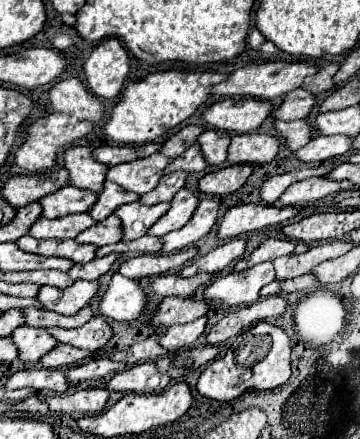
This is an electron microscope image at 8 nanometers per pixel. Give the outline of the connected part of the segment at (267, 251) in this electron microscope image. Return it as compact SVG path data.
M269 238L265 240L255 252L251 252L247 256L247 266L255 266L259 262L265 262L265 260L275 260L279 256L287 256L287 254L293 254L295 250L295 242L291 240L275 240L275 238Z

